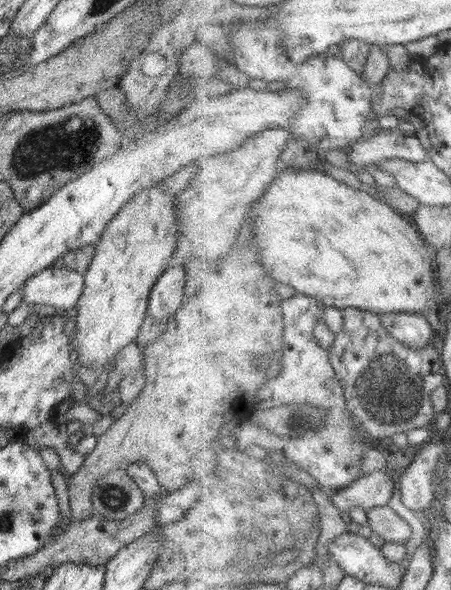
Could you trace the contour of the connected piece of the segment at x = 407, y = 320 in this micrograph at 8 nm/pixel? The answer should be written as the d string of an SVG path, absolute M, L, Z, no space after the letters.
M393 312L382 313L384 326L400 342L420 350L432 344L434 328L422 313Z

